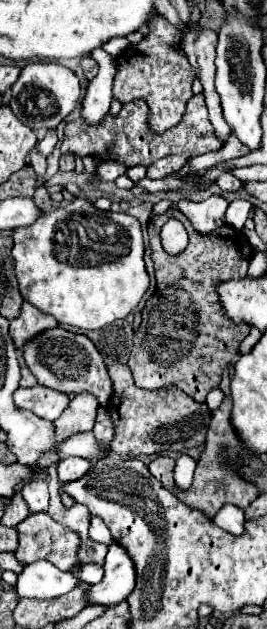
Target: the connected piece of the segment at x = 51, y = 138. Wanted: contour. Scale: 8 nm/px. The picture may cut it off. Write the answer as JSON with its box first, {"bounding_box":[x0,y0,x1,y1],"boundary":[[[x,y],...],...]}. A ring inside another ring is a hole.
{"bounding_box":[37,130,57,156],"boundary":[[[47,130],[47,136],[37,144],[37,150],[39,150],[41,154],[49,156],[51,150],[55,148],[55,144],[57,144],[57,132],[55,132],[55,130]]]}

